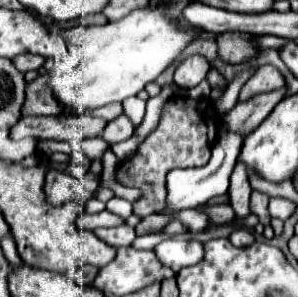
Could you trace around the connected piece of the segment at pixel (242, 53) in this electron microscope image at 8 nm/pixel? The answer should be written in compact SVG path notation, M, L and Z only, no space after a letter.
M221 34L217 38L221 58L231 64L241 64L243 60L251 58L257 52L257 48L249 42L249 38L251 36L247 34Z

